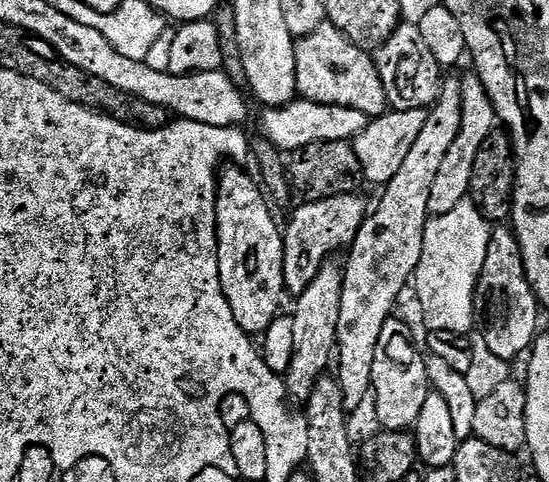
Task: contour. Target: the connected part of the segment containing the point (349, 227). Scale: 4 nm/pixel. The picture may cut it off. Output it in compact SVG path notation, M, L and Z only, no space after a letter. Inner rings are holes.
M323 198L321 203L304 201L302 202L304 204L293 211L288 225L285 224L282 231L284 239L283 275L285 286L289 290L298 291L306 286L311 263L317 264L325 260L327 255L332 254L330 252L336 249L351 248L354 234L362 224L360 215L354 211L338 213L334 209L334 202L333 198Z

